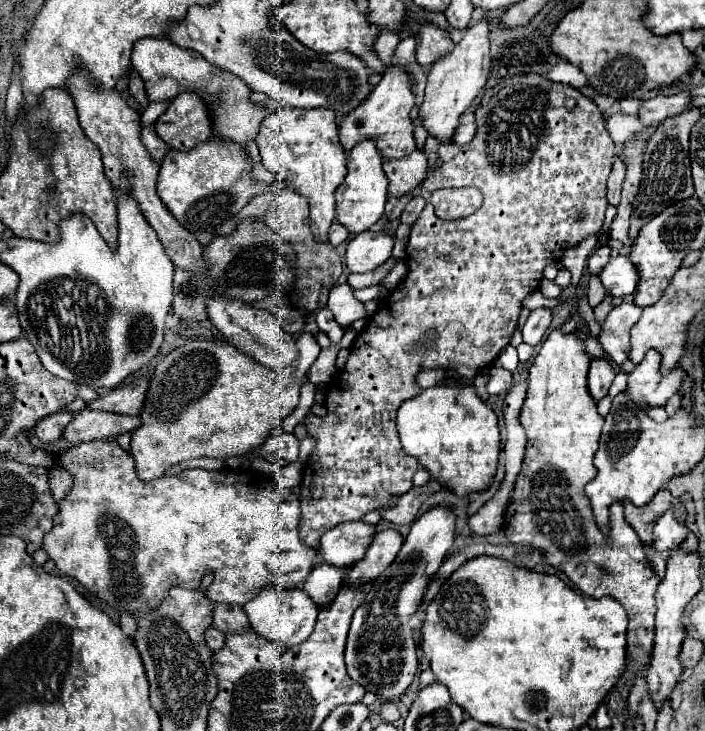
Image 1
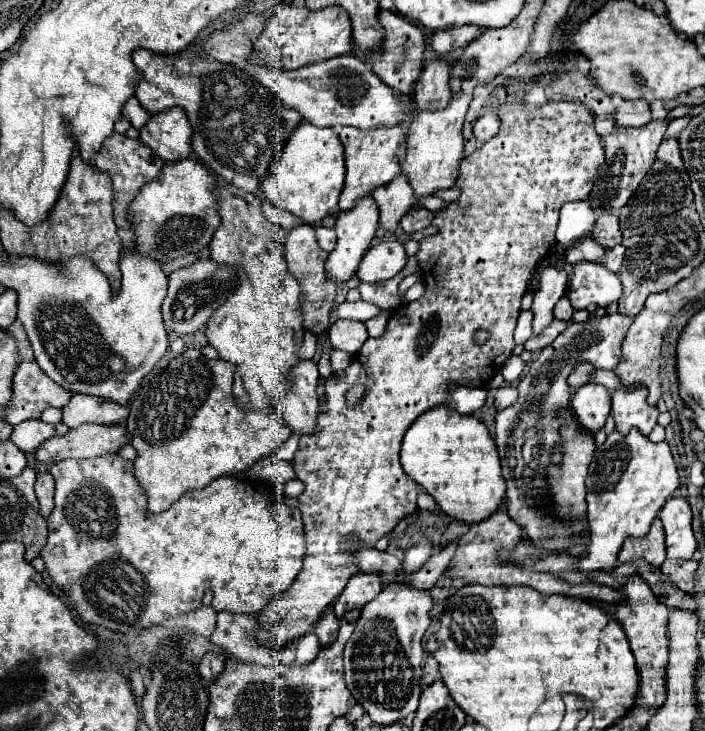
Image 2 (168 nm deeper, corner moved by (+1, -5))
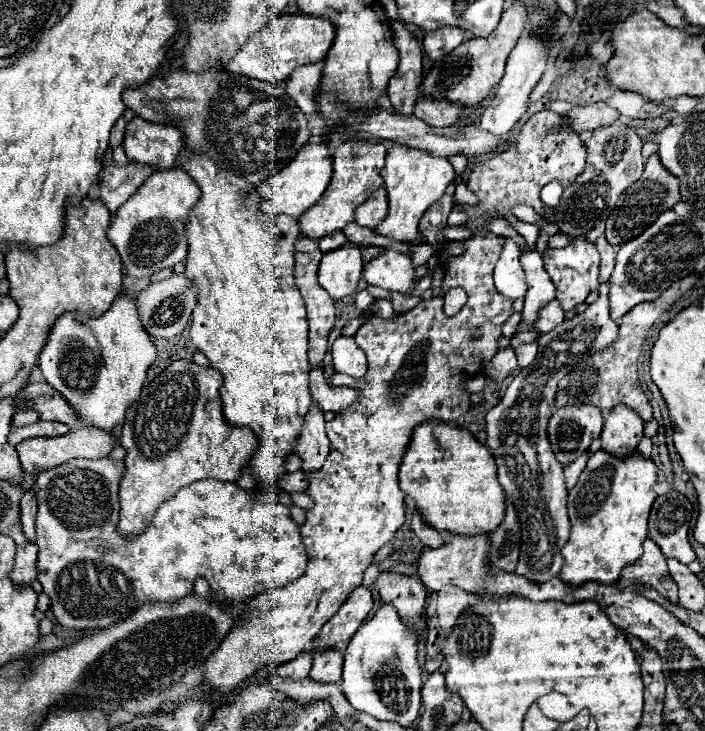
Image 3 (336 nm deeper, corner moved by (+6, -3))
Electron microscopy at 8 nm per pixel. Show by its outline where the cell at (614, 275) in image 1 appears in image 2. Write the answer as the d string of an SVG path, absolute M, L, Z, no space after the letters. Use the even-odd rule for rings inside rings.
M579 261L573 265L573 273L567 277L567 293L565 297L571 301L573 309L587 309L593 311L595 307L607 307L609 303L617 303L623 293L621 279L617 273L611 273L605 265L601 263L589 263L589 261Z

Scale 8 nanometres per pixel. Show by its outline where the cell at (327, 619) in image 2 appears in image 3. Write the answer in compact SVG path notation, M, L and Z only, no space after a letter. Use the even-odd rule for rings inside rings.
M316 649L310 679L336 683L342 677L342 653L338 649Z

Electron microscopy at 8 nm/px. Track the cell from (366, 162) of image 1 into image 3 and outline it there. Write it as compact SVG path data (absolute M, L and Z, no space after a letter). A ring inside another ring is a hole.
M348 241L342 247L322 255L318 269L318 283L330 293L332 299L342 299L356 293L362 275L362 251L356 243Z

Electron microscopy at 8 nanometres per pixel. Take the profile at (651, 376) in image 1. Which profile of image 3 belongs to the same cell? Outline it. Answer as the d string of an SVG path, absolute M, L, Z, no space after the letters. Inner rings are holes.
M614 405L614 409L604 419L604 429L600 435L602 449L616 457L624 457L638 447L644 435L642 431L644 421L636 411L628 409L626 405Z

